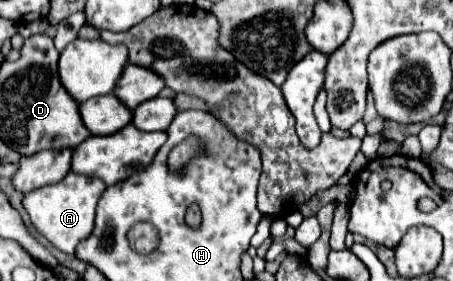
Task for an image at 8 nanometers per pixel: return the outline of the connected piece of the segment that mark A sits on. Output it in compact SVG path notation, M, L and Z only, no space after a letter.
M70 172L64 180L58 184L42 186L38 190L32 190L24 196L22 206L28 212L32 226L40 236L44 236L54 248L58 248L64 254L74 254L74 248L80 240L84 240L90 230L94 228L94 210L100 194L104 192L102 180L94 180L82 174Z

